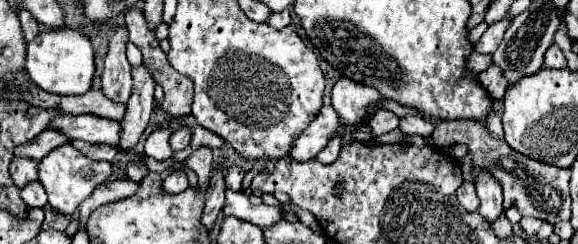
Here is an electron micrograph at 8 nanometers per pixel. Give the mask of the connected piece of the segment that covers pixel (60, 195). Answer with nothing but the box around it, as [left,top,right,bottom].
[38,143,112,215]

